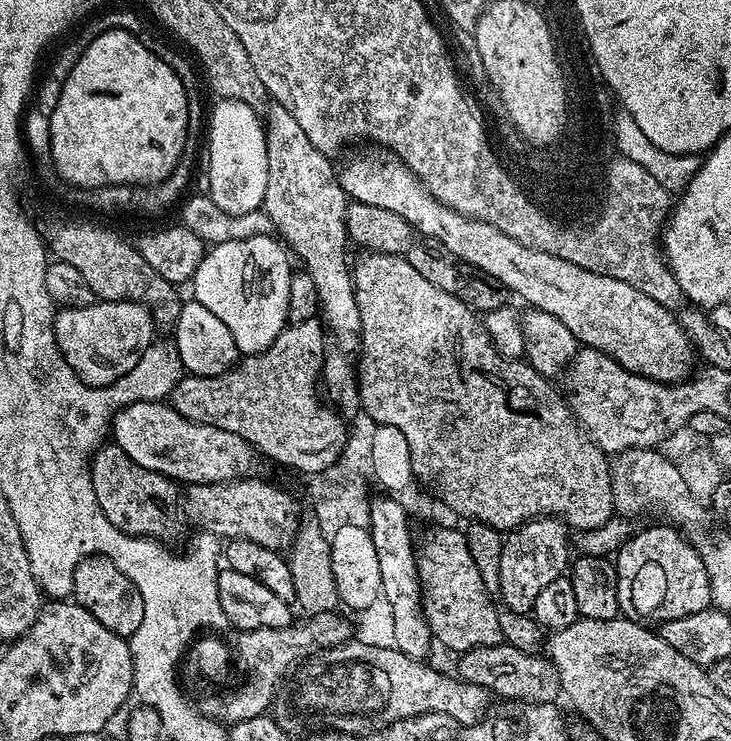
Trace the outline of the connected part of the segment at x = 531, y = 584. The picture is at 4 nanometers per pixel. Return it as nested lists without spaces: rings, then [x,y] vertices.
[[[538,516],[534,520],[525,520],[520,527],[507,533],[502,550],[498,553],[497,560],[500,561],[496,564],[496,584],[500,587],[498,600],[507,611],[531,613],[538,593],[548,583],[554,582],[554,578],[569,571],[568,535],[568,525],[555,516]]]

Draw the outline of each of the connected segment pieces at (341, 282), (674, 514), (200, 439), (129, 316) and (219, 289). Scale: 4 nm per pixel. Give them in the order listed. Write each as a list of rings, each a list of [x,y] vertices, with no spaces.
[[[275,102],[269,103],[266,109],[266,158],[268,159],[268,173],[266,174],[266,194],[262,211],[272,220],[272,227],[278,233],[279,239],[294,253],[295,259],[301,260],[303,271],[314,278],[314,290],[318,294],[319,315],[326,325],[330,343],[324,349],[324,367],[322,369],[323,383],[328,383],[328,388],[338,395],[344,396],[348,387],[354,384],[354,353],[357,351],[360,339],[360,315],[356,305],[356,295],[352,285],[350,260],[344,257],[344,244],[349,243],[348,223],[346,211],[349,206],[349,197],[345,196],[344,188],[340,184],[340,177],[333,161],[319,152],[306,138],[306,130],[298,126],[294,114],[286,110],[286,106]]]
[[[628,448],[615,453],[612,466],[612,502],[617,513],[661,512],[663,519],[672,526],[700,524],[704,520],[705,505],[691,496],[682,474],[674,462],[670,462],[656,448]]]
[[[139,400],[133,404],[119,408],[112,417],[110,440],[119,446],[138,466],[146,470],[161,472],[164,476],[179,482],[181,485],[189,484],[222,484],[226,480],[238,480],[253,475],[258,461],[258,453],[252,445],[247,444],[238,434],[230,434],[230,430],[222,430],[218,426],[209,424],[195,424],[187,420],[182,414],[172,409],[171,403],[159,400]]]
[[[100,300],[82,308],[61,307],[52,321],[60,355],[89,388],[105,388],[134,370],[144,351],[154,343],[152,328],[152,313],[134,300]]]
[[[275,235],[255,236],[246,238],[245,241],[213,243],[205,251],[198,270],[191,278],[191,295],[199,304],[206,306],[210,314],[217,316],[226,326],[226,330],[230,330],[230,334],[234,334],[237,353],[252,356],[256,352],[265,352],[288,324],[290,282],[294,271],[294,264],[291,263],[293,264],[293,261],[290,259],[289,249]]]

